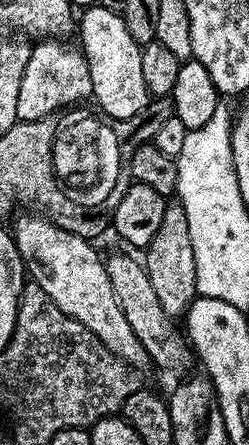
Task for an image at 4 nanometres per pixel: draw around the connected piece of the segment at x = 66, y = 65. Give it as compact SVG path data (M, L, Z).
M40 41L33 46L30 65L26 65L22 89L18 92L18 120L34 121L54 115L61 109L79 104L76 103L79 99L87 100L91 96L90 69L83 51L60 42L64 41Z

